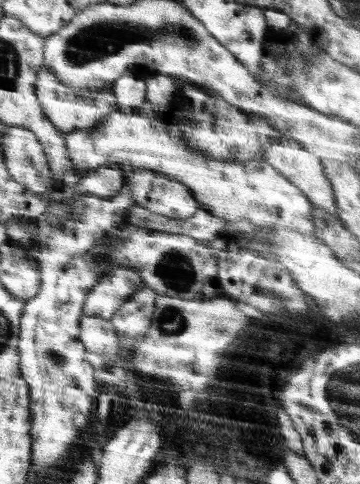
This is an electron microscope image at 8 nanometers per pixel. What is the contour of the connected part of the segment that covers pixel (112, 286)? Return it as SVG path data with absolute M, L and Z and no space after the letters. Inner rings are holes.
M123 268L106 273L94 286L83 304L83 311L88 316L110 319L133 294L143 286L142 276L134 270Z

